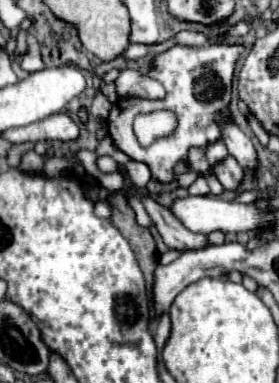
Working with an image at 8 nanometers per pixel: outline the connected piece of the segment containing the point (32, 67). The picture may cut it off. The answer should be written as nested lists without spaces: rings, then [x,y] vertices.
[[[28,33],[28,35],[26,35],[26,43],[28,43],[28,51],[26,51],[20,67],[22,67],[24,71],[28,71],[28,73],[42,71],[42,69],[44,69],[44,59],[42,59],[42,55],[40,55],[38,39],[36,39],[32,33]]]

